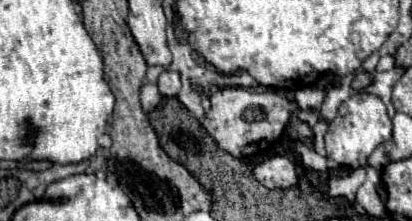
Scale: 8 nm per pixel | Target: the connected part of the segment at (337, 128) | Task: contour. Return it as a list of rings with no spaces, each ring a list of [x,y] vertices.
[[[367,92],[355,94],[339,106],[335,120],[329,124],[329,130],[325,134],[327,156],[331,160],[335,160],[337,164],[361,168],[367,164],[367,158],[371,156],[371,152],[377,146],[391,140],[391,130],[393,130],[393,124],[391,124],[391,118],[387,116],[387,110],[385,110],[385,104],[381,102],[381,98],[371,96]]]

